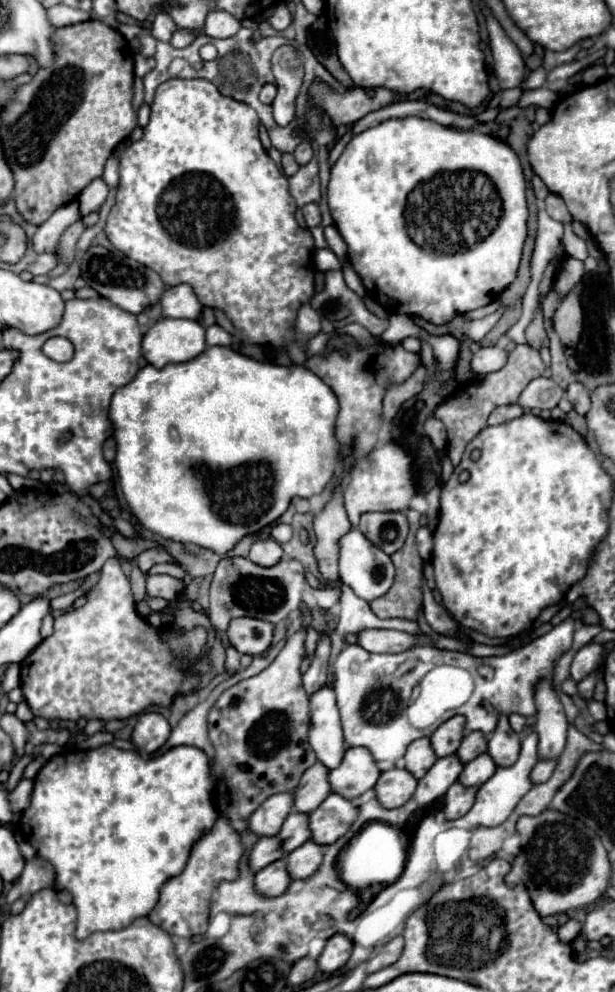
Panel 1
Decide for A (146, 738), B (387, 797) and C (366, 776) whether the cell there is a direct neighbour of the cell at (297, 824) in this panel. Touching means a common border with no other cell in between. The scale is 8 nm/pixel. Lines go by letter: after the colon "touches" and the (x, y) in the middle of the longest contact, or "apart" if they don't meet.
A: apart
B: apart
C: apart

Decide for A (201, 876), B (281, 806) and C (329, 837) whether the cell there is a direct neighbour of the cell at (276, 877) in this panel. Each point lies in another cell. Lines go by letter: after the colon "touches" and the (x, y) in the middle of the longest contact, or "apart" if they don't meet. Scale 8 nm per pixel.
A: apart
B: apart
C: apart

